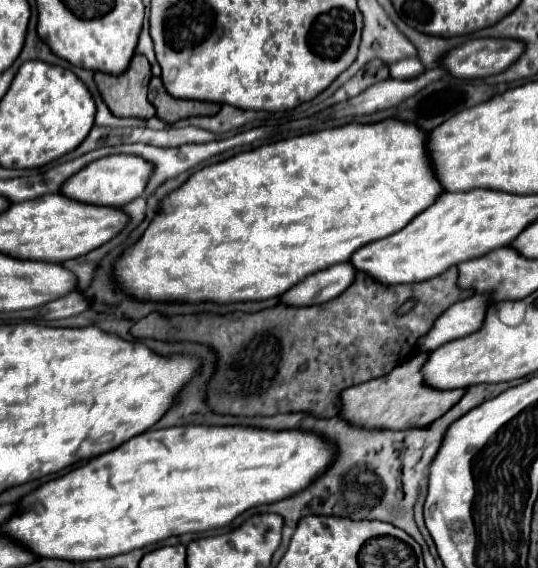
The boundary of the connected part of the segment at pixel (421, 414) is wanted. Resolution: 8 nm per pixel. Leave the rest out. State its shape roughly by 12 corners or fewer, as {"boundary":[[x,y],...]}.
{"boundary":[[430,351],[342,391],[368,429],[428,427],[466,389],[424,383]]}

